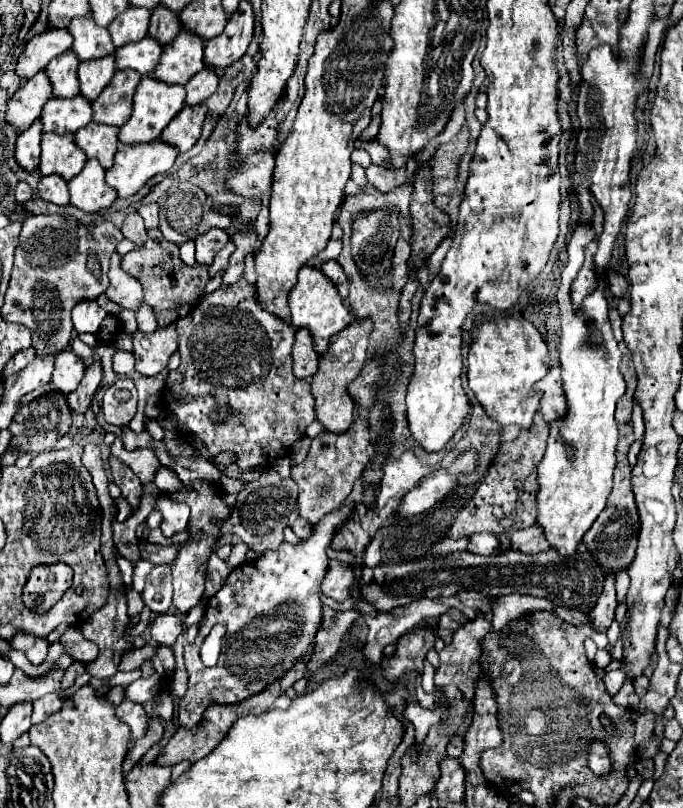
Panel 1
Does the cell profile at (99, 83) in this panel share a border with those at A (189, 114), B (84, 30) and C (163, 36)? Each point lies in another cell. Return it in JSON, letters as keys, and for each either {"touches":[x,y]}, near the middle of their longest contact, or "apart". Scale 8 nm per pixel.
{"A":"apart","B":{"touches":[96,58]},"C":"apart"}

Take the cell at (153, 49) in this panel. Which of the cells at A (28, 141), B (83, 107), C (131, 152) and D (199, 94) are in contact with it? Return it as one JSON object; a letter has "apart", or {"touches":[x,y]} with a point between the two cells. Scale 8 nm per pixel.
{"A":"apart","B":"apart","C":"apart","D":"apart"}

